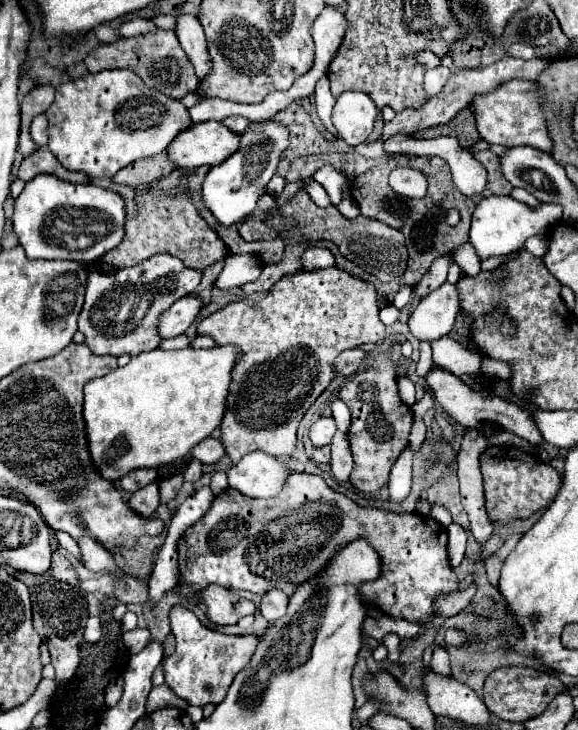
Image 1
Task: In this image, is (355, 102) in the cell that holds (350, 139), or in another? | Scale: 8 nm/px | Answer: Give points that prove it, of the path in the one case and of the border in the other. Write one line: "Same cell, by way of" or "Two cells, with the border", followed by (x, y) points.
Same cell, by way of (349, 139)

